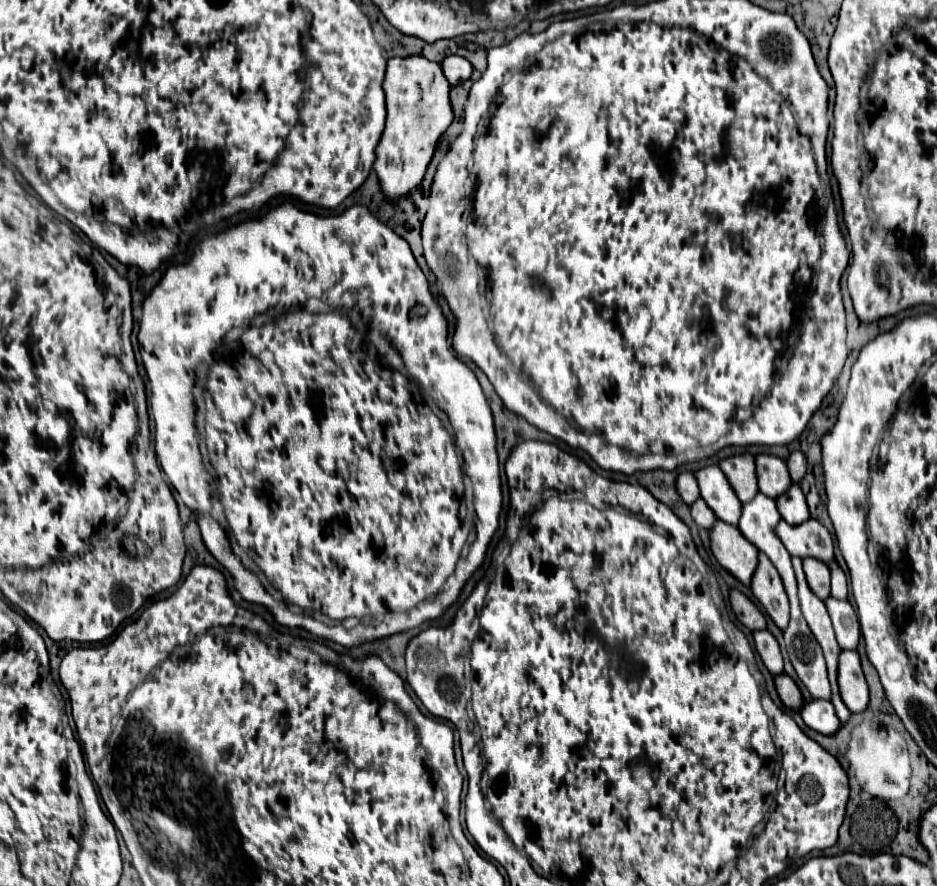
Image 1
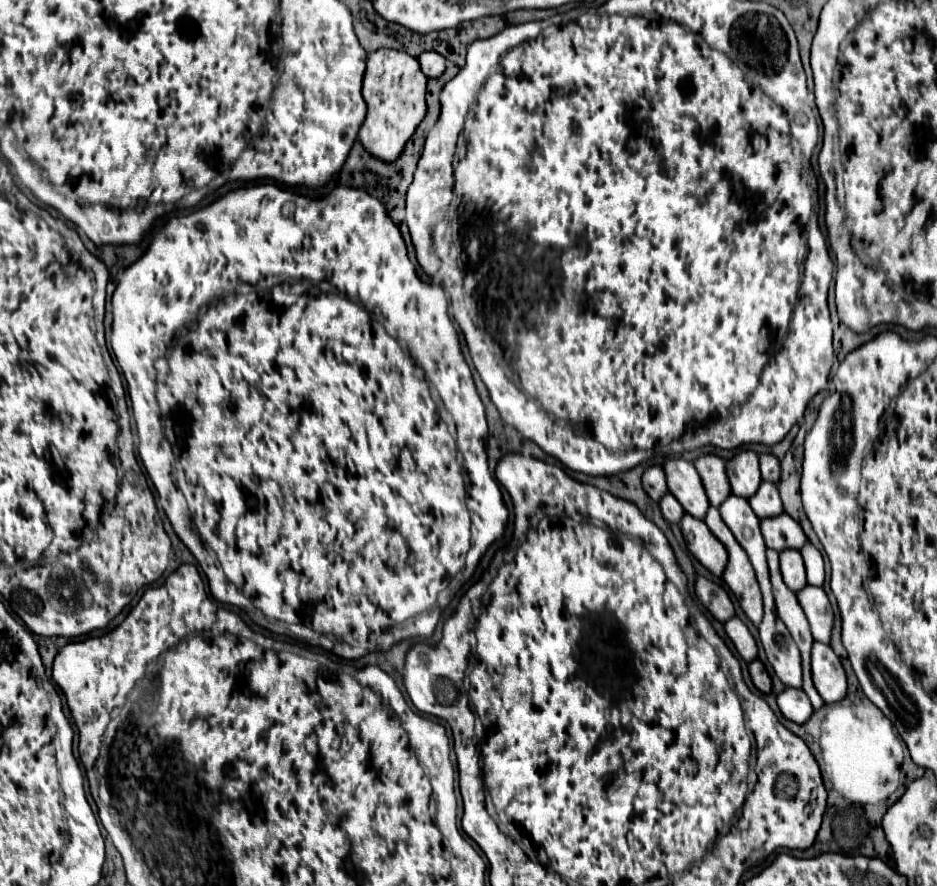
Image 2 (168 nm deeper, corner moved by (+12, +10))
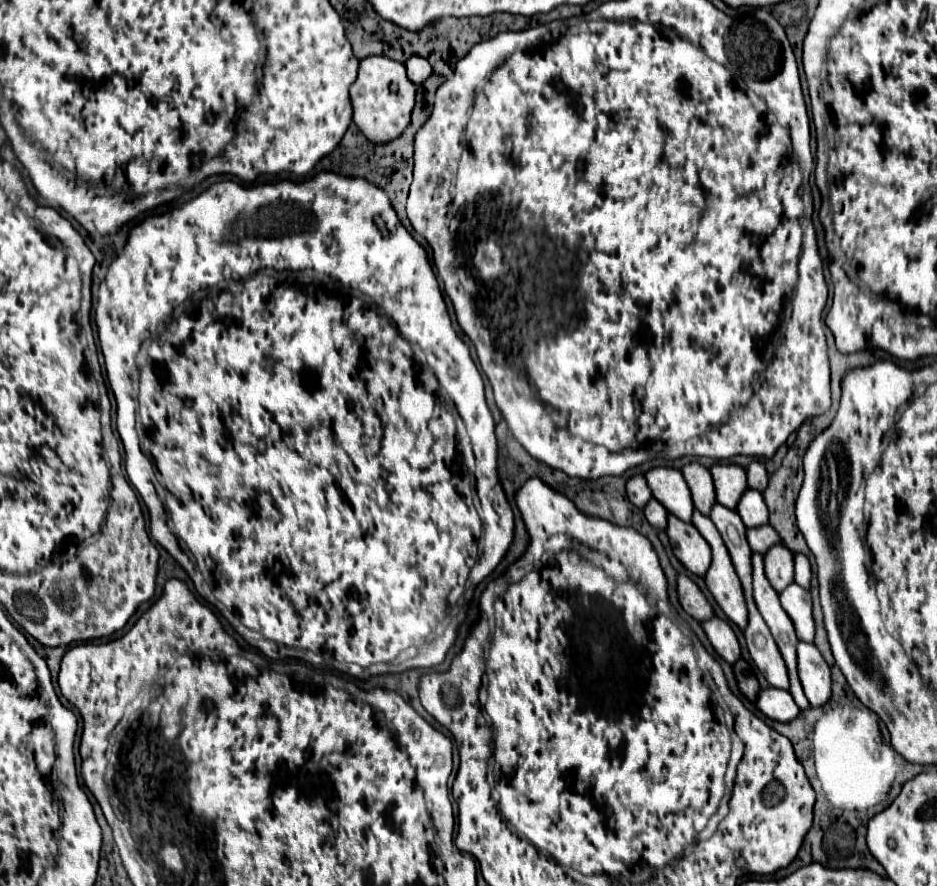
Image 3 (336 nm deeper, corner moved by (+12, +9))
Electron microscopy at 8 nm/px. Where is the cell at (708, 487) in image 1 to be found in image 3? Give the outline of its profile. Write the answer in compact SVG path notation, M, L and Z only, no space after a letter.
M655 467L645 473L651 495L675 517L689 523L693 515L693 501L683 475L675 469Z

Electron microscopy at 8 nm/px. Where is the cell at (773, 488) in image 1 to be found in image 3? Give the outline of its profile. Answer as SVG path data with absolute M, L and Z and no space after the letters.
M713 465L711 467L713 483L715 483L715 499L723 507L735 509L737 499L747 489L747 477L745 469L739 465Z

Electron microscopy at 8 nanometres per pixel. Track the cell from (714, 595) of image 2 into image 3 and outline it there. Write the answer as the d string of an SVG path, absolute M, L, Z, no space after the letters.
M687 575L677 577L677 597L679 597L683 611L687 615L691 615L693 619L707 621L713 617L713 609L711 609L709 601L705 599L701 589L697 589L697 585Z

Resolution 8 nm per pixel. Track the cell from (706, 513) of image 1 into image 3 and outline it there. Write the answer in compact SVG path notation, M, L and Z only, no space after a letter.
M651 499L645 505L643 513L645 513L645 519L651 523L651 527L655 527L655 529L665 529L667 527L667 511L663 509L663 505L659 501Z

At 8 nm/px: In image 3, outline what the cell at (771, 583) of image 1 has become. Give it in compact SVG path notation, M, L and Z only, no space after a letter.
M697 511L693 513L691 523L709 543L711 553L713 553L711 567L705 573L705 585L707 585L709 593L713 595L713 599L721 607L721 611L729 617L729 621L733 621L739 629L745 629L747 627L747 607L745 607L745 599L743 599L743 589L741 589L739 577L733 569L733 563L729 559L729 553L723 545L721 535L717 535L717 529L711 523L711 519Z

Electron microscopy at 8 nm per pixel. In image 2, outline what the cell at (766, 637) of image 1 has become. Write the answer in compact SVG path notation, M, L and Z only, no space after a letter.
M737 616L731 618L731 620L727 620L727 622L725 622L725 630L727 630L727 636L733 640L735 648L739 650L739 654L743 656L743 660L751 662L751 660L757 658L757 652L759 652L757 642L755 642L755 638L751 636L751 632L749 632L749 628L745 626L743 620L739 620Z

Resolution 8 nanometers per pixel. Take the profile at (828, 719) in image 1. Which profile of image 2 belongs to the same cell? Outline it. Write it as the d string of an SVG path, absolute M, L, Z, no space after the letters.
M785 688L777 696L777 704L783 716L797 724L805 724L813 714L813 706L809 704L809 698L805 692L801 692L801 688Z

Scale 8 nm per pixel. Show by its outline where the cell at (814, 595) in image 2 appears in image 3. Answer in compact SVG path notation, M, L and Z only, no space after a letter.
M791 583L787 589L783 589L779 593L779 601L781 601L783 611L793 621L797 637L805 643L813 643L815 623L813 623L813 615L811 615L811 595L809 595L809 591L799 587L797 583Z

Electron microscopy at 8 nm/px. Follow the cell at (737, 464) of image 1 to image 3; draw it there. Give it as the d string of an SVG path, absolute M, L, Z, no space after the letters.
M689 463L681 469L681 473L685 477L685 483L689 485L695 509L707 515L709 509L715 505L715 489L713 489L713 479L709 469L705 469L699 463Z

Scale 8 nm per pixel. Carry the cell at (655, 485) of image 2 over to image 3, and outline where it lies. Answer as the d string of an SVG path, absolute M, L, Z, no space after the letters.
M633 475L629 481L627 481L627 495L629 495L629 501L635 503L639 509L645 507L645 503L651 499L651 491L645 483L645 477L643 475Z

